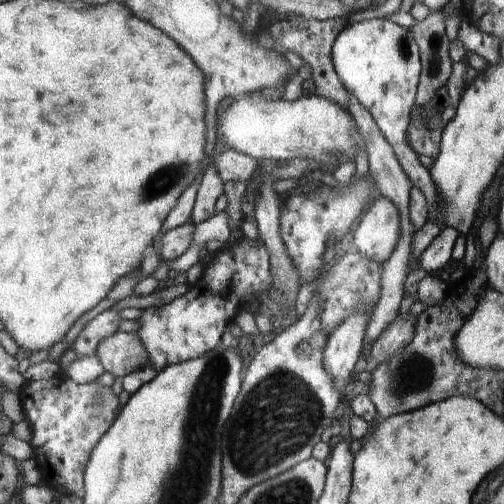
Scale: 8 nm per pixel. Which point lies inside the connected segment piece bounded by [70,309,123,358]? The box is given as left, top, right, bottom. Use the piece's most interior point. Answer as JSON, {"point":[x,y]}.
{"point":[105,324]}

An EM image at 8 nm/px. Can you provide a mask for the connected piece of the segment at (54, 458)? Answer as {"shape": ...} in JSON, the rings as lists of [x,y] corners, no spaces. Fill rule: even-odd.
{"shape":[[[63,374],[31,381],[26,388],[30,405],[26,416],[32,429],[33,459],[39,465],[43,482],[53,489],[83,498],[85,470],[97,443],[116,422],[118,398],[110,387],[98,388],[96,382],[78,384]]]}

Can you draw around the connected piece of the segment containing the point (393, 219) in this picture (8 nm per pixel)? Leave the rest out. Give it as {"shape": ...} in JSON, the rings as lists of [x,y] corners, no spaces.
{"shape":[[[378,195],[360,217],[352,236],[352,247],[379,265],[386,262],[400,238],[400,214],[394,203]]]}

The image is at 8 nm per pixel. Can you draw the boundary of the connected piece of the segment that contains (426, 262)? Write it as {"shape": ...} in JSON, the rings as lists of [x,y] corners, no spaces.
{"shape":[[[444,227],[444,230],[432,240],[420,255],[420,269],[428,274],[445,270],[447,265],[452,262],[452,250],[454,250],[454,244],[460,236],[461,234],[455,228]]]}

